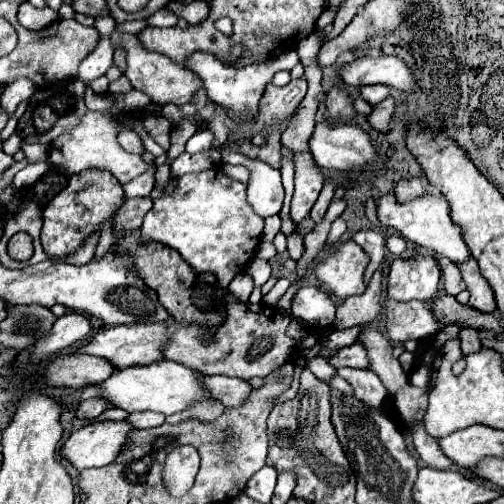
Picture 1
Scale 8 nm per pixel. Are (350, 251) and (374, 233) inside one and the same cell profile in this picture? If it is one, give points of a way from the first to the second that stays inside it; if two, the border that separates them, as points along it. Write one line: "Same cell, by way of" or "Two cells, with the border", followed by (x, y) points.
Two cells, with the border (353, 239), (370, 257), (370, 263), (365, 273), (365, 281), (367, 283)

